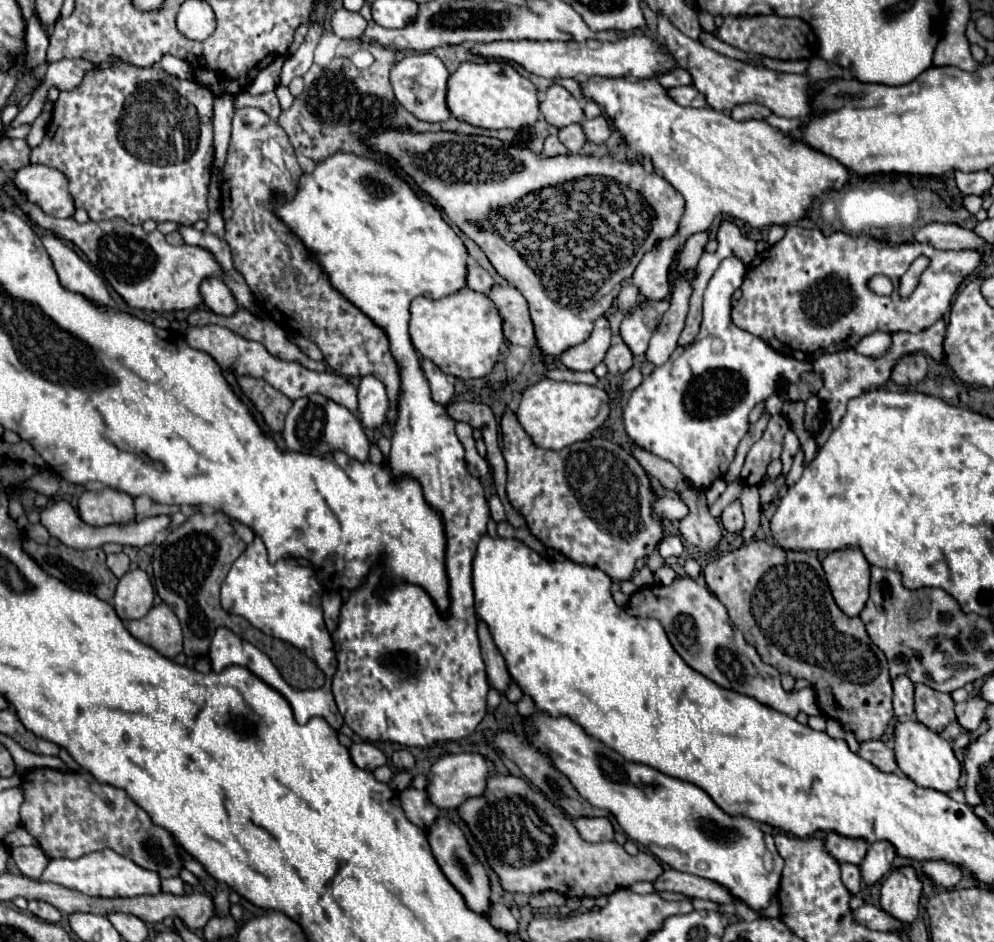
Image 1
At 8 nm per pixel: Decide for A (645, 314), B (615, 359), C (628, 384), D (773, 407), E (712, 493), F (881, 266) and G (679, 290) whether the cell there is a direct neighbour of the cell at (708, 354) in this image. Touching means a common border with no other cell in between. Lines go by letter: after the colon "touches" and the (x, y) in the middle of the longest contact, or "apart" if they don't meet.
A: apart
B: apart
C: touches (636, 387)
D: touches (772, 394)
E: touches (713, 481)
F: touches (763, 340)
G: touches (667, 360)

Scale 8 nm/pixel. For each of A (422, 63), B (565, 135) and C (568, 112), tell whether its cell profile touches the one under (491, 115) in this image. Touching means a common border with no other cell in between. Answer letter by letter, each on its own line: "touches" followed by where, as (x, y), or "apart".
A: touches (444, 97)
B: apart
C: touches (538, 105)

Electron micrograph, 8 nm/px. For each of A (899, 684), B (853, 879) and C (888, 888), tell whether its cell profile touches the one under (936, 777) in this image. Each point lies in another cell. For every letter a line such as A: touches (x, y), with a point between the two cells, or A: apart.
A: touches (904, 718)
B: apart
C: apart

